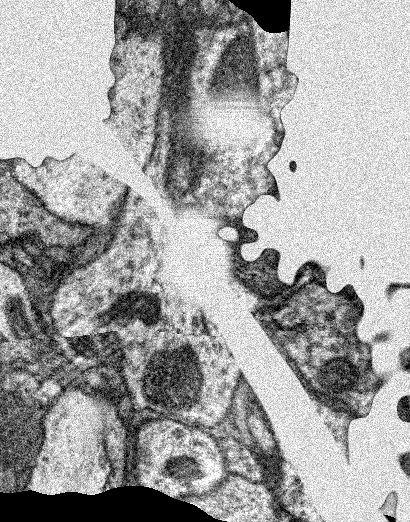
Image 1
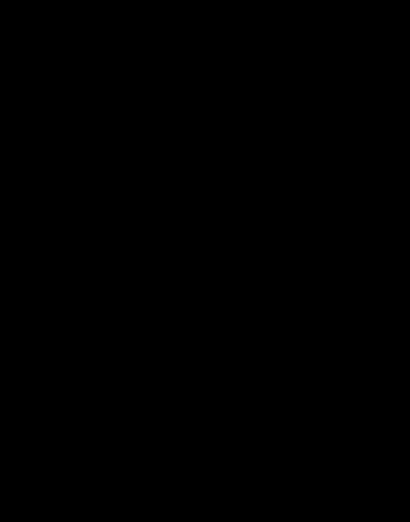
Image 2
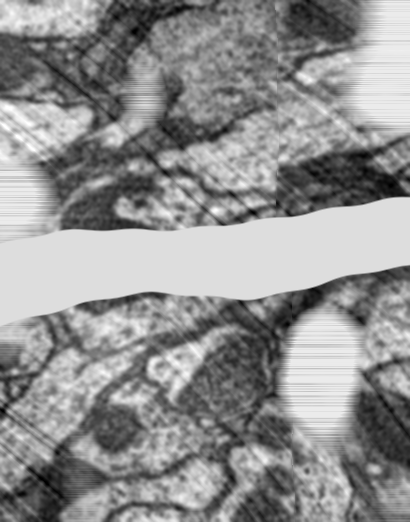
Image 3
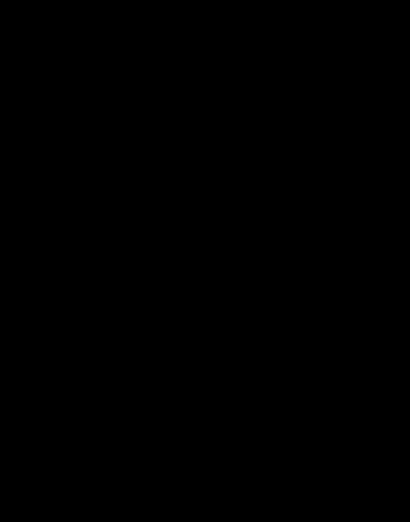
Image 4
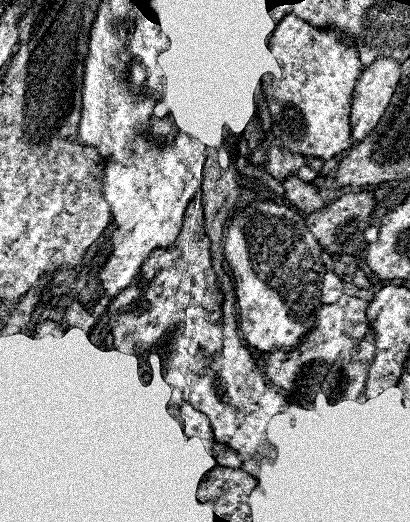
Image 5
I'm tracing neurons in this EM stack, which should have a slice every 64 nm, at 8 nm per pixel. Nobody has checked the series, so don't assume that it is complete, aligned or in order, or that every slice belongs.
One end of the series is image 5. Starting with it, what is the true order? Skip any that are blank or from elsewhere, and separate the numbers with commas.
5, 3, 1

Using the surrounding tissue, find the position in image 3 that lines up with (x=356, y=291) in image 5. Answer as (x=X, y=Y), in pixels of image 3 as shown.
(x=211, y=444)

